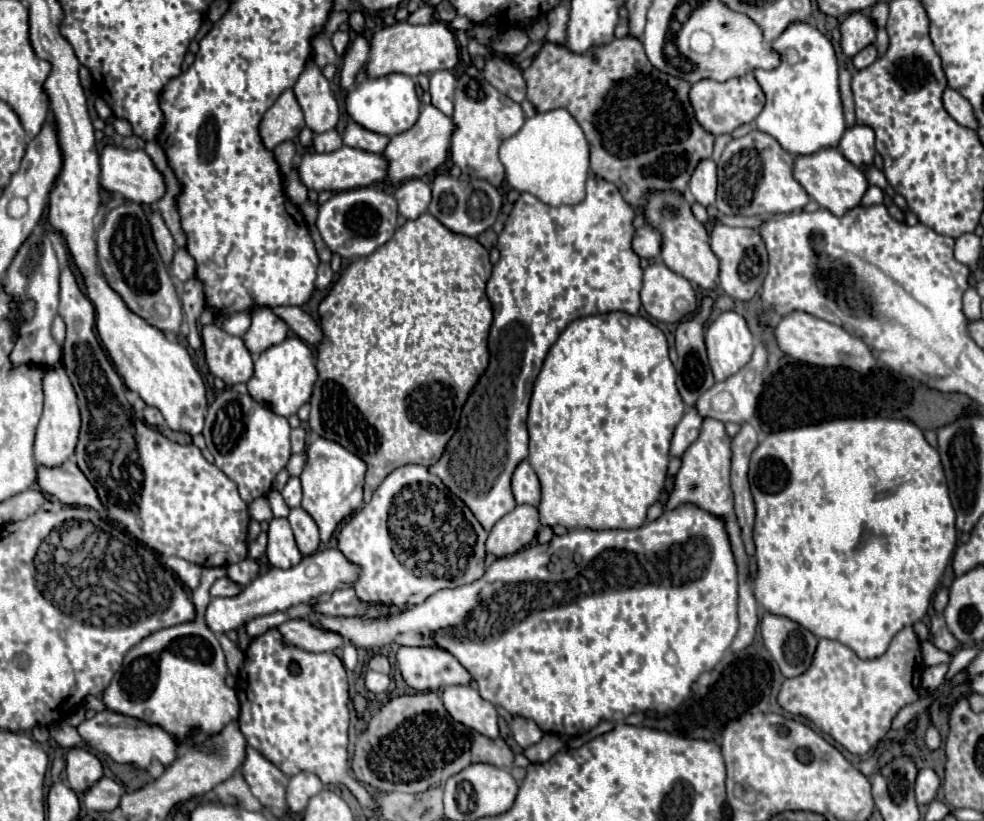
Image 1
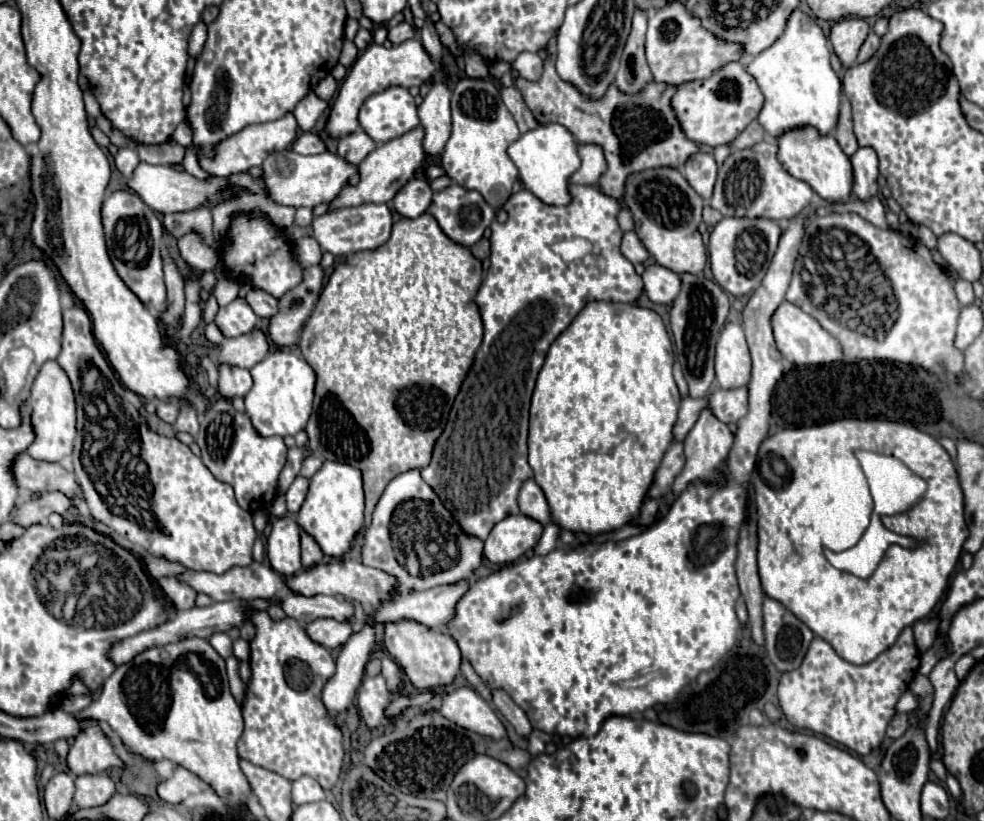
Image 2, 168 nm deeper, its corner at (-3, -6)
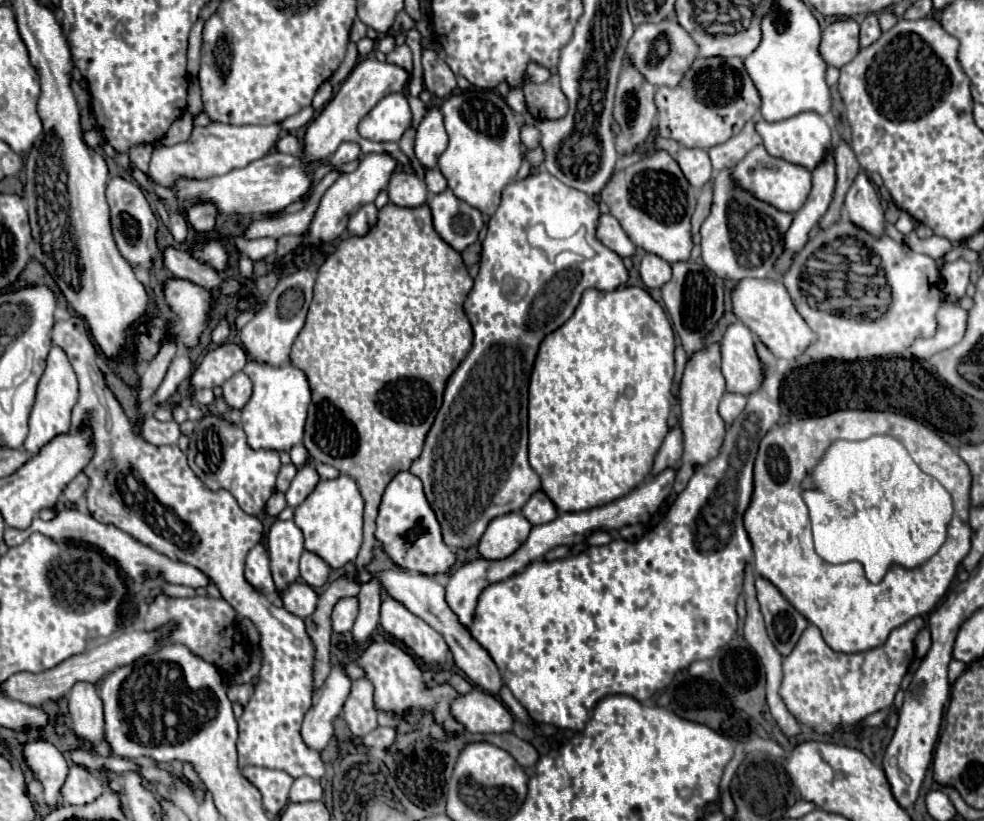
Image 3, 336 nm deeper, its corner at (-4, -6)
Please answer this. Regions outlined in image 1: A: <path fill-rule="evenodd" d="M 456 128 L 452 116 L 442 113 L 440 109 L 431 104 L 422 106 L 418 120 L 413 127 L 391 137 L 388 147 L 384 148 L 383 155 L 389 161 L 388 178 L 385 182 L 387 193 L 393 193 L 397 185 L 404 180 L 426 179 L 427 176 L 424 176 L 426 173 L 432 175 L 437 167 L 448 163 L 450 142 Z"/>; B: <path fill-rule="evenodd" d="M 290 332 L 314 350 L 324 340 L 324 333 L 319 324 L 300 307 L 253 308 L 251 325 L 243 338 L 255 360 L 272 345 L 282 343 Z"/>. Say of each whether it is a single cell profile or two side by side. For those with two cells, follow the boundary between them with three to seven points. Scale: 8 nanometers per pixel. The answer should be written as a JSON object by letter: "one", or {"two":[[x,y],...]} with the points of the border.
{"A":"one","B":{"two":[[273,309],[282,320],[291,331]]}}

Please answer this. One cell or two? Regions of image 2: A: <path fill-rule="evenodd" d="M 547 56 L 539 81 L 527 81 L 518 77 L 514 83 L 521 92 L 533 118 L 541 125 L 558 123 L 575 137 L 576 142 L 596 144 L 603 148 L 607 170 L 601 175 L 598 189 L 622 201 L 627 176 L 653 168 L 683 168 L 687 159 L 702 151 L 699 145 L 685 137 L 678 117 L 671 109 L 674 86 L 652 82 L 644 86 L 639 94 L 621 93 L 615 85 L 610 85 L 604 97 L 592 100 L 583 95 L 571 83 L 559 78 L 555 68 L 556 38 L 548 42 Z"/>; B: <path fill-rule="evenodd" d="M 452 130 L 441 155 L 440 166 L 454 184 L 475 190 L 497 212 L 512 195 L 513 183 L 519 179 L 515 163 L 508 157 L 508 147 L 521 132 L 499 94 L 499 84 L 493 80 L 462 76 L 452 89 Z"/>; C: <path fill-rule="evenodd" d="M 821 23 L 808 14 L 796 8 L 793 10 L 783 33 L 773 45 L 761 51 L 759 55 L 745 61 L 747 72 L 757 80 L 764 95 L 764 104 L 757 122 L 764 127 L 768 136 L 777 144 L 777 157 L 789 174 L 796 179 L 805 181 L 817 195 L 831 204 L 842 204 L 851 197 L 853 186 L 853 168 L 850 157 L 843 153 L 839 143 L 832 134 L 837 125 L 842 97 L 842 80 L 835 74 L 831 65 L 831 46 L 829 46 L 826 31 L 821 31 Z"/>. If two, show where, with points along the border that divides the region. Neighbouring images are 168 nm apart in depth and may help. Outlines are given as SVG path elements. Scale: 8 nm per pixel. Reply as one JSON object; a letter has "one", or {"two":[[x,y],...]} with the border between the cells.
{"A":"one","B":"one","C":{"two":[[831,133],[823,134],[811,124],[805,124],[788,128],[772,139]]}}

